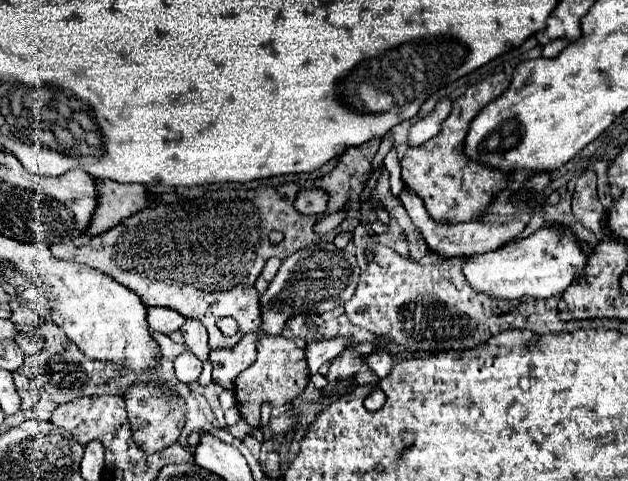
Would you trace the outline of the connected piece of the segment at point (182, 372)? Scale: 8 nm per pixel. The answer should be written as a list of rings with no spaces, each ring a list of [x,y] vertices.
[[[183,351],[181,355],[177,355],[173,365],[175,365],[175,377],[181,383],[187,383],[187,385],[197,381],[197,377],[199,377],[199,373],[203,369],[201,361],[191,351]]]

